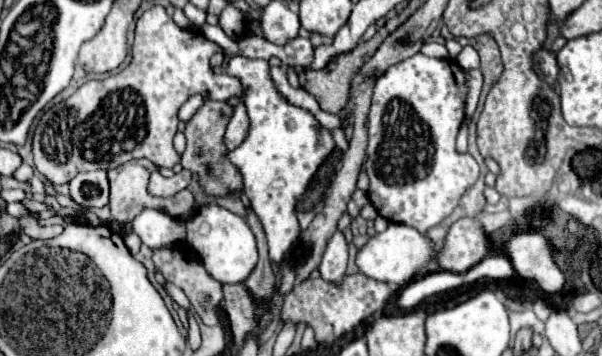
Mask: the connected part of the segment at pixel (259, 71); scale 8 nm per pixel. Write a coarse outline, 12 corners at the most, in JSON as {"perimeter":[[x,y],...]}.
{"perimeter":[[220,25],[202,35],[232,57],[250,117],[228,153],[270,259],[300,237],[296,203],[334,149],[286,103],[268,61],[238,57]]}

